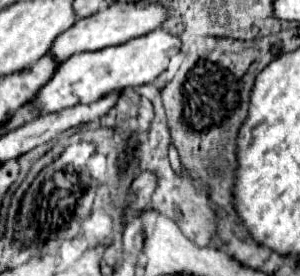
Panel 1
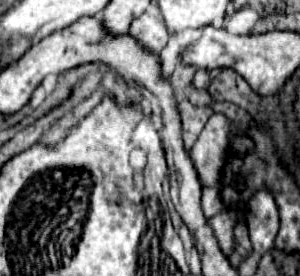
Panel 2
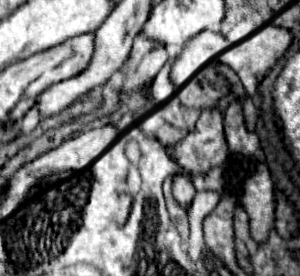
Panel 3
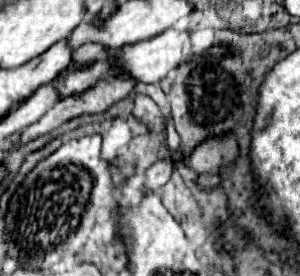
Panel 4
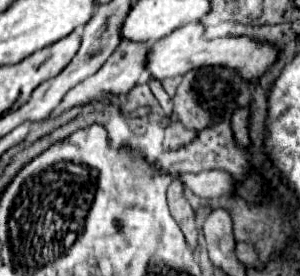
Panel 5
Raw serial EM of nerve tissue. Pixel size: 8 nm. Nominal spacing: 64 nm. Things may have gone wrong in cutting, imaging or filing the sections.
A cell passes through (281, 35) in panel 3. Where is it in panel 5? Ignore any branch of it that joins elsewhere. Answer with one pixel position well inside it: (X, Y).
(186, 49)

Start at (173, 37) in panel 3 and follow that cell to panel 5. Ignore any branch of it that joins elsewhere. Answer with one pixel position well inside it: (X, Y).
(152, 18)

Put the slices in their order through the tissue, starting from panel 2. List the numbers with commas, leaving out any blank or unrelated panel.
2, 3, 5, 4, 1

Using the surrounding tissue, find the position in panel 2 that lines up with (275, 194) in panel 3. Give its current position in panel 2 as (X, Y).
(277, 198)

